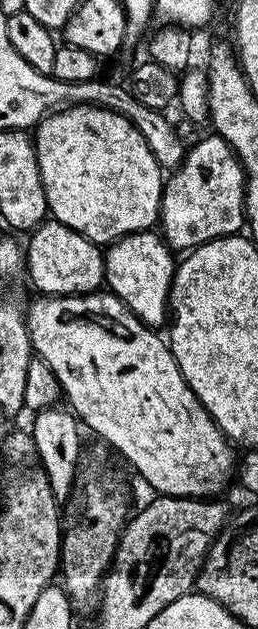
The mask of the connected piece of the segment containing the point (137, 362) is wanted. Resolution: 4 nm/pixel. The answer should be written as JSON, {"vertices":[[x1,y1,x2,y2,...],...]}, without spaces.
{"vertices":[[96,291,93,293,73,293,65,297,57,297,54,295,39,295,36,296,36,298,36,301,33,302,32,305,30,302,30,304,28,304,25,309,28,335,29,339,31,340,31,348,33,350,34,356,38,358,38,360,44,361,45,363,49,363,49,367,53,371,53,375,57,375,57,379,59,380,59,388,61,390,62,396,65,398,66,404,69,406,71,412,75,414,76,418,78,418,78,420,82,422,82,424,86,426,86,428,88,425,88,427,91,428,97,436,103,437,104,443,107,445,112,445,112,447,115,448,116,451,119,452,120,455,123,456,129,464,135,465,136,471,139,472,141,476,143,476,144,483,147,484,149,488,155,489,151,491,154,491,156,494,165,497,198,497,200,499,211,499,214,498,216,495,219,495,219,492,221,492,222,489,230,483,231,477,233,481,233,474,236,472,237,469,237,457,235,461,234,453,234,451,236,452,236,450,233,448,232,442,228,441,227,436,224,433,222,433,220,429,217,427,217,423,214,421,214,419,210,417,208,413,205,411,205,407,197,399,197,395,193,395,193,391,189,387,189,383,185,383,185,379,181,375,181,371,177,367,177,363,175,362,175,360,173,359,173,355,171,354,170,344,168,344,168,342,164,340,164,338,162,341,162,339,159,338,157,334,155,334,158,332,156,332,156,330,152,328,152,326,144,323,144,321,141,320,141,318,139,318,138,315,135,314,135,312,133,312,133,310,131,310,129,306,126,305,126,303,120,297,115,296,115,294,110,291]]}

